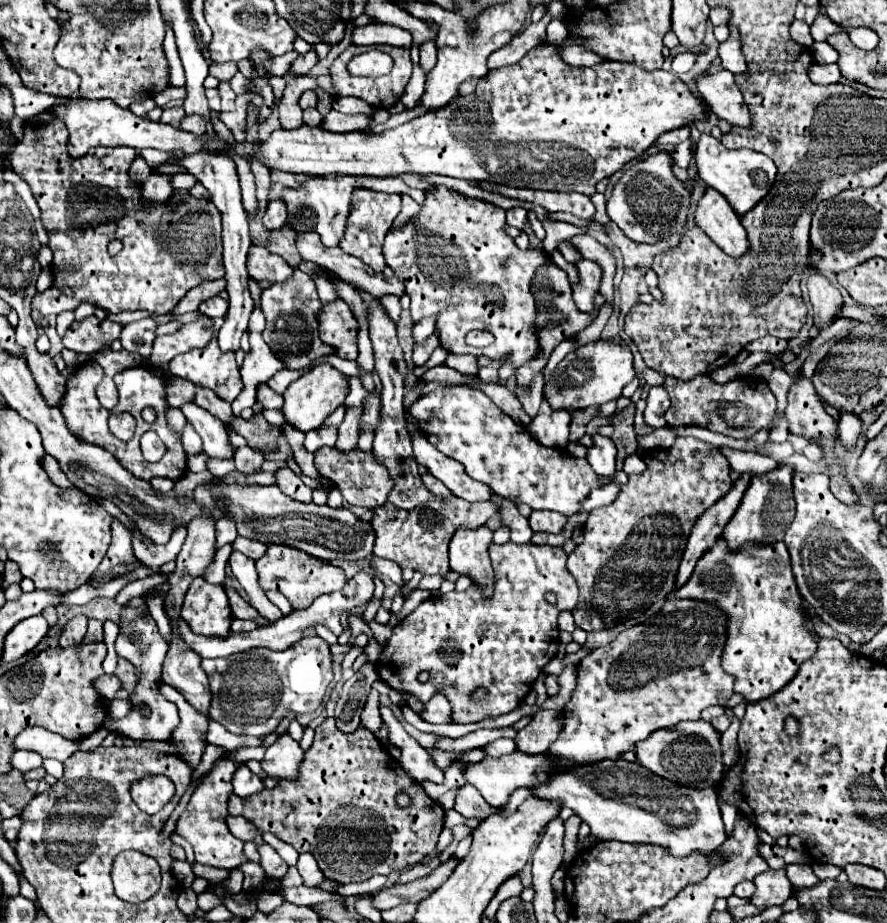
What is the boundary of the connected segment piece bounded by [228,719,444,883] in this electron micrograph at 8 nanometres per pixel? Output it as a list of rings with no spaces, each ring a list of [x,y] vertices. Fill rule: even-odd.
[[[326,719],[316,729],[314,743],[306,751],[302,765],[298,767],[296,780],[281,780],[278,787],[264,789],[262,793],[250,795],[246,799],[230,795],[228,811],[230,815],[246,817],[262,833],[274,833],[278,839],[290,843],[298,853],[312,853],[320,871],[336,883],[360,881],[358,875],[362,877],[362,871],[364,879],[368,879],[372,875],[390,875],[394,871],[394,865],[396,871],[408,865],[416,865],[424,857],[434,855],[438,835],[444,829],[444,809],[438,805],[438,801],[430,799],[420,783],[416,783],[398,765],[398,761],[382,749],[378,739],[362,727],[352,735],[344,735],[336,729],[334,719]],[[398,793],[406,793],[412,799],[406,809],[398,807]],[[342,807],[360,807],[374,811],[382,819],[384,833],[388,833],[390,837],[388,845],[386,835],[354,835],[358,833],[358,829],[354,831],[350,823],[338,823],[338,831],[346,831],[346,837],[342,835],[338,839],[338,849],[324,847],[324,841],[328,839],[328,825],[322,823]],[[338,851],[370,855],[358,855],[358,859],[362,857],[362,869],[358,869],[358,859],[354,855],[338,855]]]

